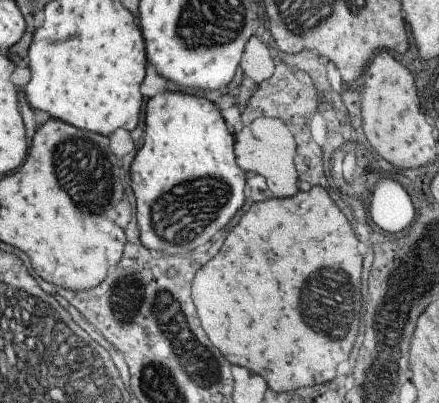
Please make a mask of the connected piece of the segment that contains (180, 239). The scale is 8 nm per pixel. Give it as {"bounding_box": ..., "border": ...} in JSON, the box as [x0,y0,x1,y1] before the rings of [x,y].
{"bounding_box":[132,90,246,259],"border":[[[165,90],[163,93],[157,94],[151,97],[146,102],[146,125],[145,134],[142,135],[144,140],[144,146],[136,153],[136,158],[132,162],[132,188],[134,188],[134,194],[136,194],[136,204],[138,204],[138,228],[140,228],[140,240],[142,244],[152,250],[152,252],[162,252],[168,254],[168,259],[175,259],[176,256],[187,255],[194,251],[194,248],[205,249],[206,242],[212,240],[212,236],[222,230],[232,218],[234,214],[242,208],[242,204],[246,202],[246,196],[244,196],[244,182],[246,182],[246,174],[244,170],[238,168],[236,164],[236,156],[234,156],[234,136],[228,132],[226,128],[226,122],[220,113],[220,109],[216,103],[212,103],[209,99],[202,96],[197,97],[192,94],[183,94],[182,92],[171,92]]]}

